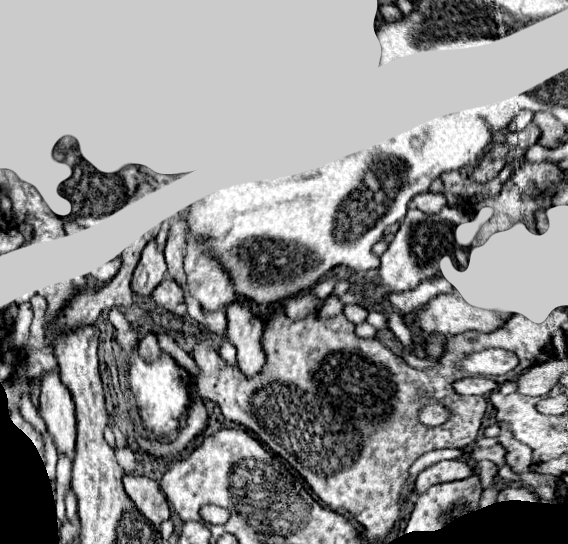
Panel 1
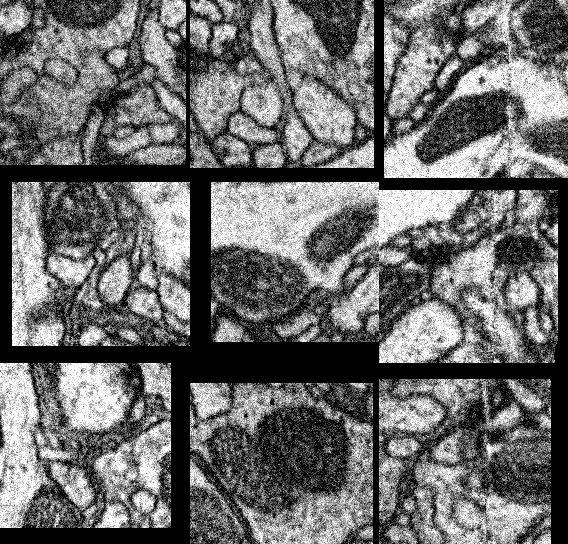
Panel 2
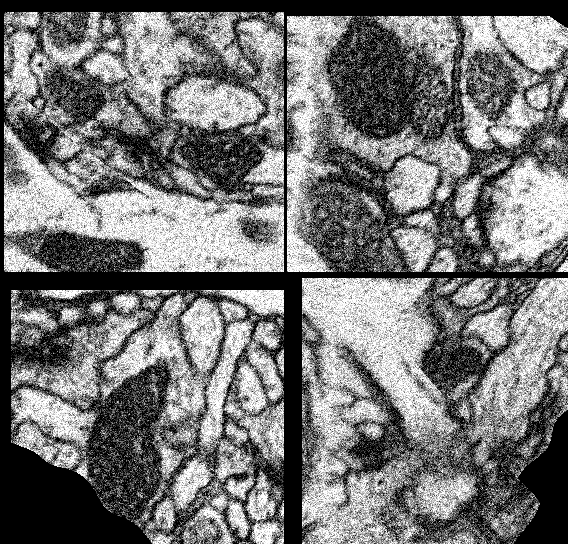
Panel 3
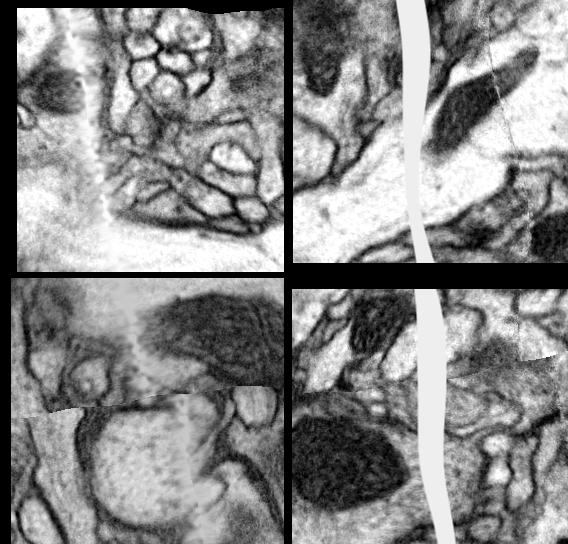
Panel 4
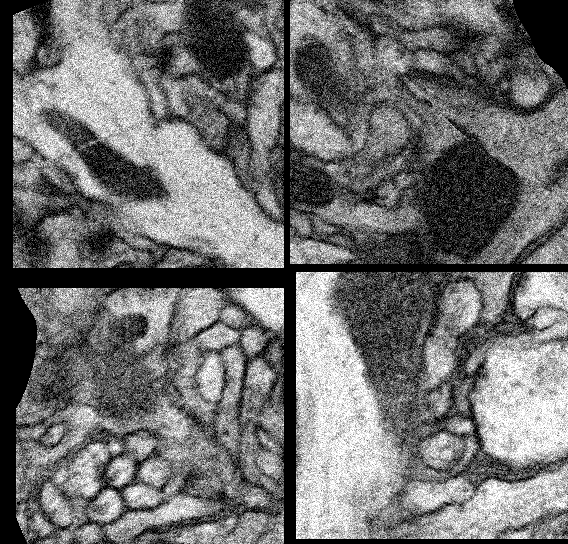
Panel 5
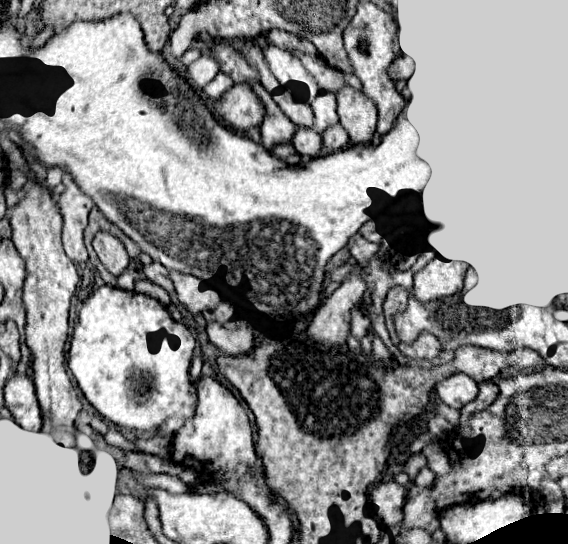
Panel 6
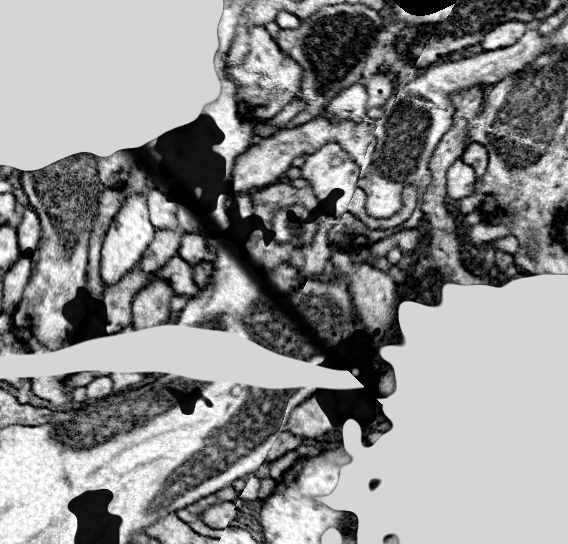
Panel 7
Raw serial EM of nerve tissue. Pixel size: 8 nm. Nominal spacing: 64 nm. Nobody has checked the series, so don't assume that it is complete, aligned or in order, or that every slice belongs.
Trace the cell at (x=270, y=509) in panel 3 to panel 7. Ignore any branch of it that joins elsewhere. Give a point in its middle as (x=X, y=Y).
(x=15, y=284)

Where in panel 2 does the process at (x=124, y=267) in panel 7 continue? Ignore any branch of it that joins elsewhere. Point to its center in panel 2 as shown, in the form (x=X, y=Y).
(x=264, y=103)

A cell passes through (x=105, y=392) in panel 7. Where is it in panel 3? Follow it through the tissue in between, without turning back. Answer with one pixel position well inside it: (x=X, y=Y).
(x=362, y=409)

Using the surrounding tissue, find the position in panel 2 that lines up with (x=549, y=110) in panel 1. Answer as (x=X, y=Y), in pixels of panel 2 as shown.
(x=540, y=160)

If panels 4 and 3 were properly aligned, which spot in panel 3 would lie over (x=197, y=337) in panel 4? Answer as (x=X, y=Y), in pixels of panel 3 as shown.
(x=379, y=254)

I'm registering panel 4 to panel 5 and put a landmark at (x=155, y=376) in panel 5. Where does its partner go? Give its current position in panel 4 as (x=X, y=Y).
(x=262, y=105)

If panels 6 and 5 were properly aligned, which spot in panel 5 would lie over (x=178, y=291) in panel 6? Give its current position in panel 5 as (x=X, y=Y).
(x=448, y=370)

